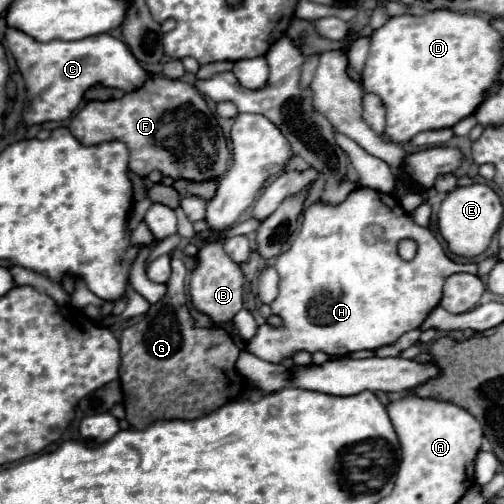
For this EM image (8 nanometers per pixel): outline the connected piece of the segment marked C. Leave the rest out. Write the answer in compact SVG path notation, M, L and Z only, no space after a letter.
M8 28L6 42L8 50L16 58L28 90L28 110L24 112L26 124L42 124L50 120L60 122L70 118L72 112L78 108L84 92L94 84L114 86L122 88L124 92L132 92L140 88L148 78L146 70L140 68L124 42L110 34L98 34L76 42L56 40L58 46L44 46L42 42L28 38L24 32Z

